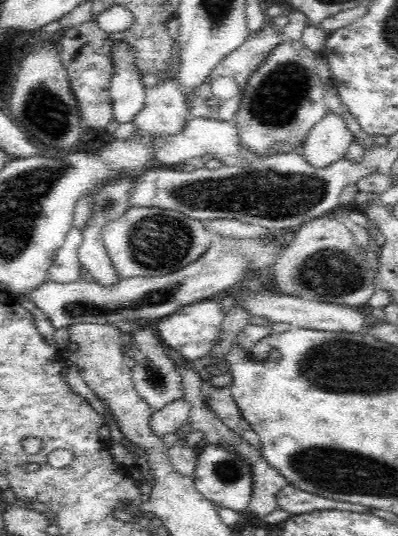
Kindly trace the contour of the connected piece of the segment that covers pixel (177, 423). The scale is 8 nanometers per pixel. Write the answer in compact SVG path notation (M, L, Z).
M183 398L178 399L178 401L172 402L172 404L164 406L162 410L155 412L151 419L153 432L164 438L166 434L175 433L179 430L184 431L190 414L191 407Z

